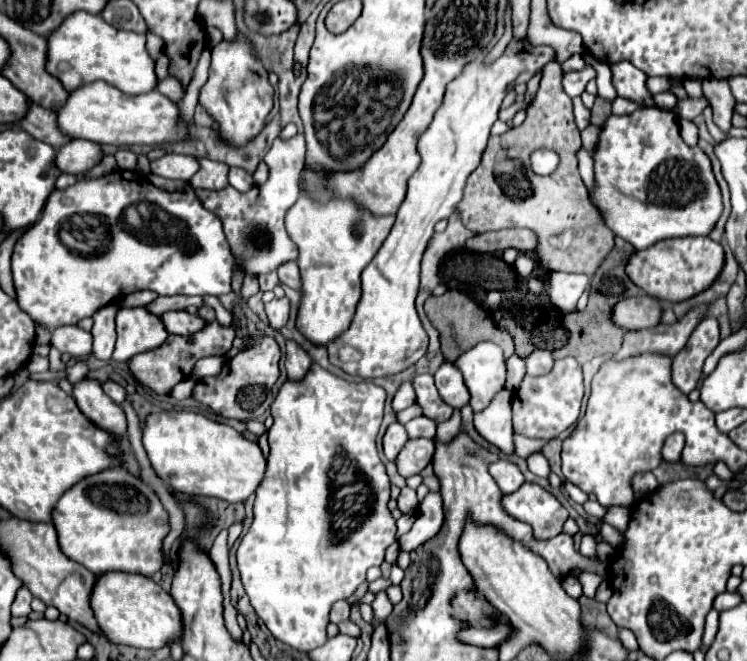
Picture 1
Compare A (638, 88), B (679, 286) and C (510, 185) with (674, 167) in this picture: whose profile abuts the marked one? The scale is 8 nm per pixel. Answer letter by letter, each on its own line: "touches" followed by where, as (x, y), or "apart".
A: touches (647, 106)
B: touches (673, 238)
C: touches (601, 214)

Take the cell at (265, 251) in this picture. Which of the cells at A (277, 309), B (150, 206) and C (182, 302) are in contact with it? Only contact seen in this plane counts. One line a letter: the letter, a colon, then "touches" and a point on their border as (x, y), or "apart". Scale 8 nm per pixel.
A: apart
B: touches (221, 226)
C: apart

